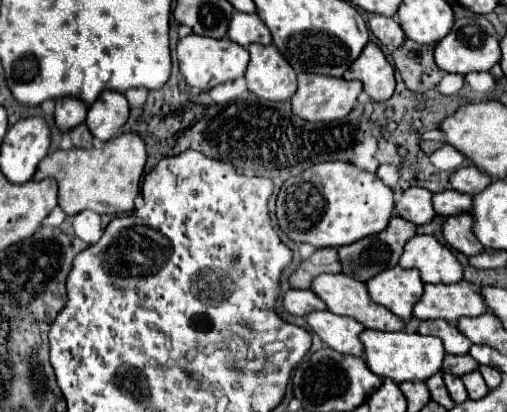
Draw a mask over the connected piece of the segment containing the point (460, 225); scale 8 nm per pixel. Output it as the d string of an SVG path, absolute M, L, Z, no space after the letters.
M469 212L447 216L443 222L445 242L451 248L463 252L465 256L473 256L483 250L483 246L477 246L477 238L473 238L473 232L469 230L469 226L473 226L473 218L469 218Z

